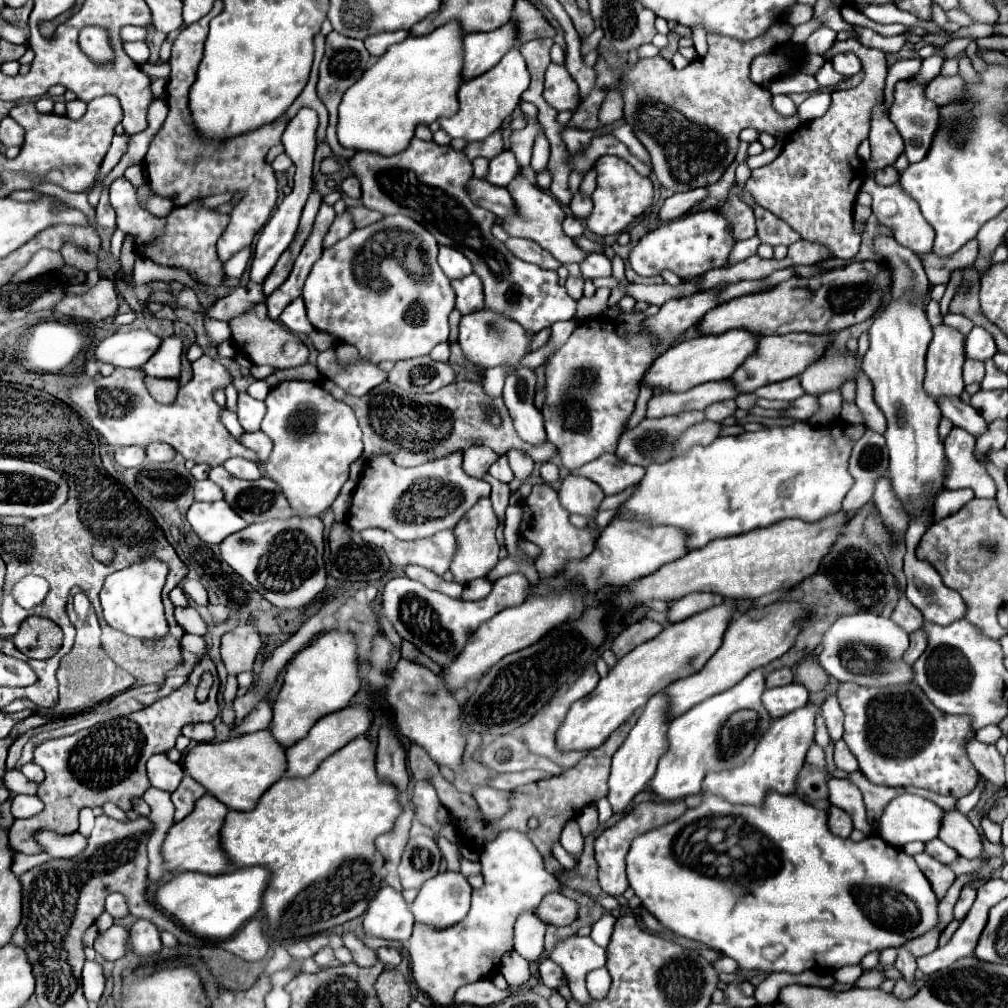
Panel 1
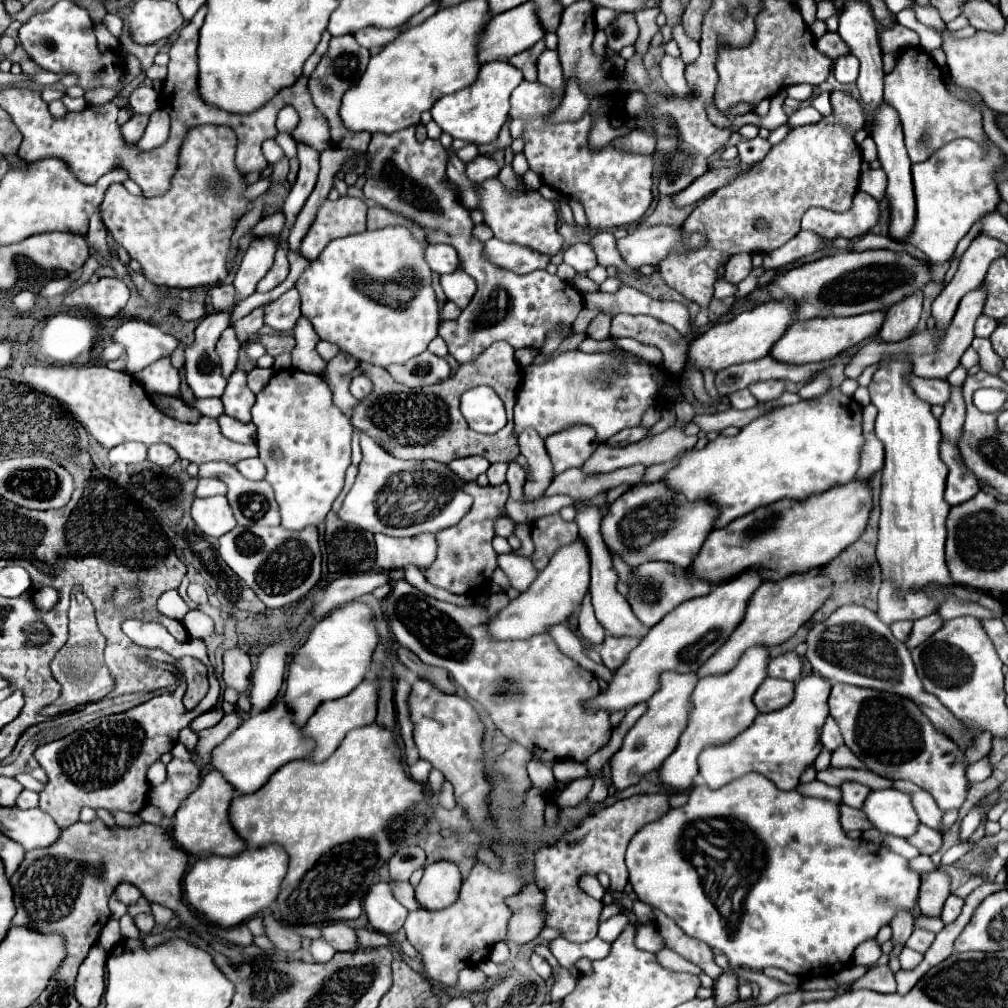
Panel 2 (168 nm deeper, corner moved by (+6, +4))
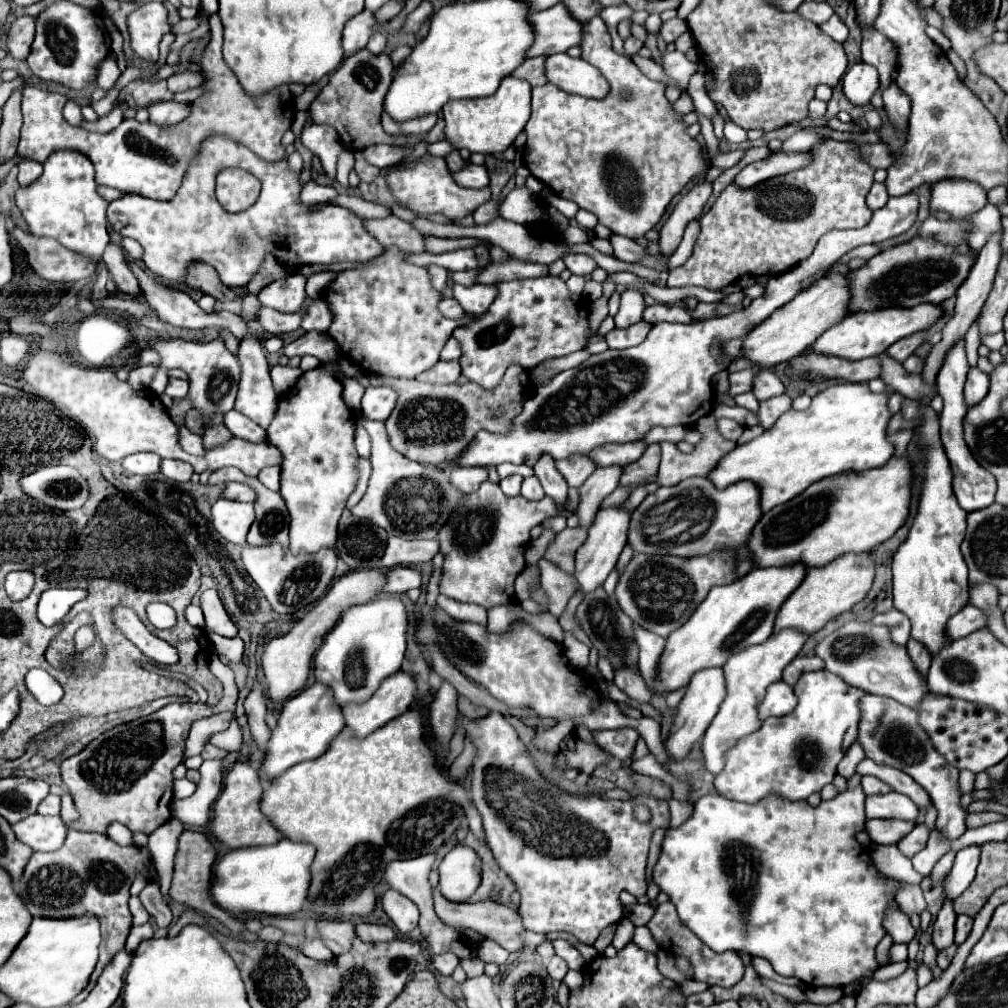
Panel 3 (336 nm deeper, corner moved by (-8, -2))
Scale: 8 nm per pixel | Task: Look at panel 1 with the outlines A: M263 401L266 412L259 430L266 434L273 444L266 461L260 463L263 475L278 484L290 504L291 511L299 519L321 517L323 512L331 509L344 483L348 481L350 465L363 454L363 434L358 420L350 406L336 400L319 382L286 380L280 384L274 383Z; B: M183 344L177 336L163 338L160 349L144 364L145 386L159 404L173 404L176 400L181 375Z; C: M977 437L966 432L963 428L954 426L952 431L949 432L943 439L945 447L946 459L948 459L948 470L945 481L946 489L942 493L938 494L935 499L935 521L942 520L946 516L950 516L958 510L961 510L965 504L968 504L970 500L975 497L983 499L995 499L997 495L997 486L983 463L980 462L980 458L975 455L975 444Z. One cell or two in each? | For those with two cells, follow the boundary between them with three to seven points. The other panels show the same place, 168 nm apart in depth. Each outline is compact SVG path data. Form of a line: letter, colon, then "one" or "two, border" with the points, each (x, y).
A: one
B: two, border (146, 375), (158, 378), (173, 378), (177, 381)
C: two, border (946, 489), (968, 487), (975, 496)

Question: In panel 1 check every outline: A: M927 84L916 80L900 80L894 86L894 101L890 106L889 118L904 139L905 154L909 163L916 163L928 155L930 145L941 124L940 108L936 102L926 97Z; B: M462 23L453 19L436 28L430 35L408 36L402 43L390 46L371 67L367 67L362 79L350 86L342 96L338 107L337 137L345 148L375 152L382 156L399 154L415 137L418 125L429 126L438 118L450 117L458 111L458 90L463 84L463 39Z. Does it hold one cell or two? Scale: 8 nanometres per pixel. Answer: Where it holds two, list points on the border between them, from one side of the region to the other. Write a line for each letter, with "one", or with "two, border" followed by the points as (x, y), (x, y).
A: one
B: one

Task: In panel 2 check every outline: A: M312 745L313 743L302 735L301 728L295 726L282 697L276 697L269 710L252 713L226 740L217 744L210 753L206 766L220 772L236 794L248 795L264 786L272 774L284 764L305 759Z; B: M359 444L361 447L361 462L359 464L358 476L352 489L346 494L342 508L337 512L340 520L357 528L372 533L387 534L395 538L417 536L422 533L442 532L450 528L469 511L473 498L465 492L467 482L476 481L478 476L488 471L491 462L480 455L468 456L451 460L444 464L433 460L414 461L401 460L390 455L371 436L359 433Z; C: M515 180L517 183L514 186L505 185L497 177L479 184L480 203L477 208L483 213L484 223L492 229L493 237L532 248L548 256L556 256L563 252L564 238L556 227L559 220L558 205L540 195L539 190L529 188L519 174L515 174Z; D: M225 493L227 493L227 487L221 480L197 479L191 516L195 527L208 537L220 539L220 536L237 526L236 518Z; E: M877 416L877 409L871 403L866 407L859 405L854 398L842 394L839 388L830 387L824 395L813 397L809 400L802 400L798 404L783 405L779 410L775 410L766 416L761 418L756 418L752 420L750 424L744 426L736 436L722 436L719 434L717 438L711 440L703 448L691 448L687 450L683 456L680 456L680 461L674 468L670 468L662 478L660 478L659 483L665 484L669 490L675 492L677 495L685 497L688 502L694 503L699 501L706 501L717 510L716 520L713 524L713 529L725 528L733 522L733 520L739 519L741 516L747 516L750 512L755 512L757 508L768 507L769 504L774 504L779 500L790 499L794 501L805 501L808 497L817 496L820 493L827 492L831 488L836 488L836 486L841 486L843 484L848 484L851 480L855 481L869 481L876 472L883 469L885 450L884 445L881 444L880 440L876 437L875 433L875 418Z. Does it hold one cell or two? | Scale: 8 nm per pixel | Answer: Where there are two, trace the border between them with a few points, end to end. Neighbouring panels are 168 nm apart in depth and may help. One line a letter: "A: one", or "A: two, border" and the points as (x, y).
A: one
B: two, border (448, 464), (453, 471), (467, 481)
C: one
D: two, border (224, 495), (209, 496), (195, 497)
E: two, border (863, 408), (861, 414), (861, 436), (863, 442), (859, 447), (858, 466), (853, 479)

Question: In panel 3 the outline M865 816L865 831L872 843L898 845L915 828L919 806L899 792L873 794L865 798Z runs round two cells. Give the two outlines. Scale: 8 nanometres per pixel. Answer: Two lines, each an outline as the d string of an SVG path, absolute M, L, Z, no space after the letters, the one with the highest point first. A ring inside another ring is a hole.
M890 791L888 794L873 794L865 798L866 819L897 819L917 821L919 806L905 794Z
M867 819L865 831L871 842L879 845L898 845L902 838L910 834L917 821L897 819Z

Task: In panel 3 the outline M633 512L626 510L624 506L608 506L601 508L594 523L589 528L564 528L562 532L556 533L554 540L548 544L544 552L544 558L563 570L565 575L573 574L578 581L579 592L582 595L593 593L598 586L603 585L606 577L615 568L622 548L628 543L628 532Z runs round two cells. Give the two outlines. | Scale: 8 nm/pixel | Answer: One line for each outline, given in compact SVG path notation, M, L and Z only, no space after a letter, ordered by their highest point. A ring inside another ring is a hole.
M622 505L601 508L596 513L594 523L588 528L586 540L575 552L575 568L572 574L578 581L579 592L582 595L593 593L593 590L597 590L598 586L603 585L606 577L615 568L618 557L622 553L622 548L628 543L632 514L632 511L626 510Z
M587 527L564 528L548 544L543 557L563 570L565 575L571 575L575 568L575 552L586 540L587 534Z

